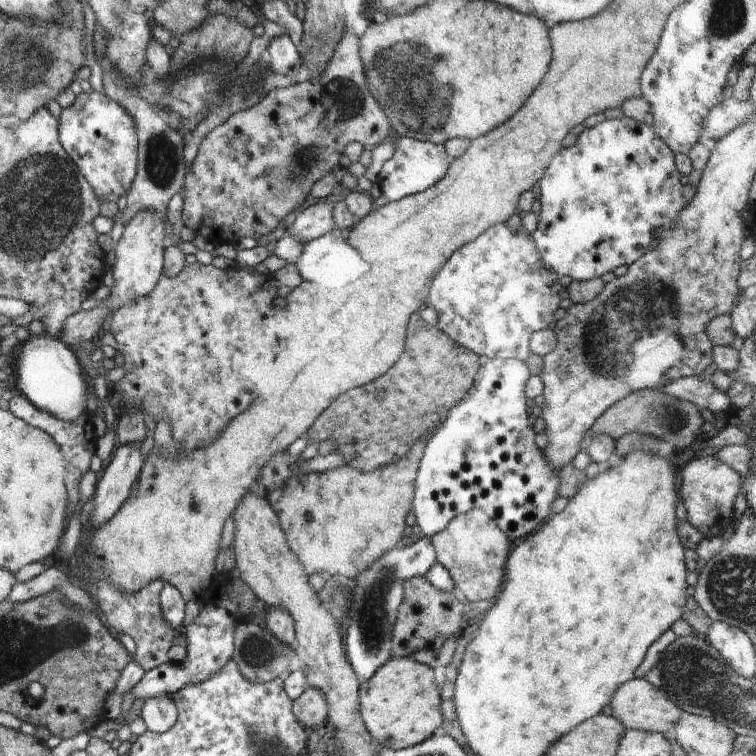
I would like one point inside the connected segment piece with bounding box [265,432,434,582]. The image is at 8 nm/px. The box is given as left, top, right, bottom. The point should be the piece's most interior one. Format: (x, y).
(339, 521)

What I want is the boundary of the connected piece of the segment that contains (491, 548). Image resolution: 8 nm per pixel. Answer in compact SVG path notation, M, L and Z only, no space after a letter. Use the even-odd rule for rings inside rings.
M472 509L455 516L444 530L431 536L437 561L450 572L454 586L468 602L492 600L506 579L506 561L512 541L483 510Z

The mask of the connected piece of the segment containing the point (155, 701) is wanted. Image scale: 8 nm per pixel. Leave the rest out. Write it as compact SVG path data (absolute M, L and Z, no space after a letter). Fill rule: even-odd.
M149 698L145 700L139 716L146 723L149 734L163 733L174 726L178 718L178 708L172 698Z

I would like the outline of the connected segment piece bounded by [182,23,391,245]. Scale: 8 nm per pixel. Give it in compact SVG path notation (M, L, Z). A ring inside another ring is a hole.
M346 23L343 35L340 37L338 44L320 76L308 78L308 80L302 83L294 83L293 85L285 88L276 87L270 90L268 94L265 94L251 107L234 108L230 116L225 120L222 125L217 126L213 130L210 130L205 138L202 140L198 148L192 165L189 167L190 172L185 173L185 179L183 184L183 209L182 218L184 218L184 225L194 230L194 232L200 236L205 236L206 240L210 240L214 245L219 244L237 244L240 238L250 236L258 240L264 235L268 235L274 232L278 227L278 224L292 211L297 211L299 207L302 207L310 196L310 190L312 186L322 178L322 176L328 175L333 168L339 164L339 157L343 154L347 144L358 143L363 147L374 148L382 142L389 140L387 134L390 130L390 122L386 118L386 114L374 97L368 90L366 84L364 66L359 55L359 38L353 31L353 28L349 23Z

